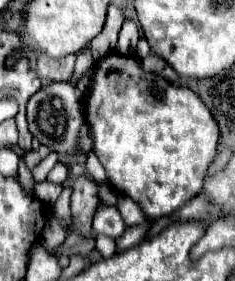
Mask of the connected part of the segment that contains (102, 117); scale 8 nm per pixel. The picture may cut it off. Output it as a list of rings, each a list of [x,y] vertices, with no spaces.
[[[111,52],[101,58],[95,68],[93,90],[91,96],[85,98],[85,110],[87,122],[95,136],[93,152],[103,164],[111,186],[141,204],[149,220],[169,216],[201,192],[207,168],[217,156],[219,126],[209,108],[191,88],[171,86],[159,74],[145,72],[141,68],[141,62],[133,56]]]

